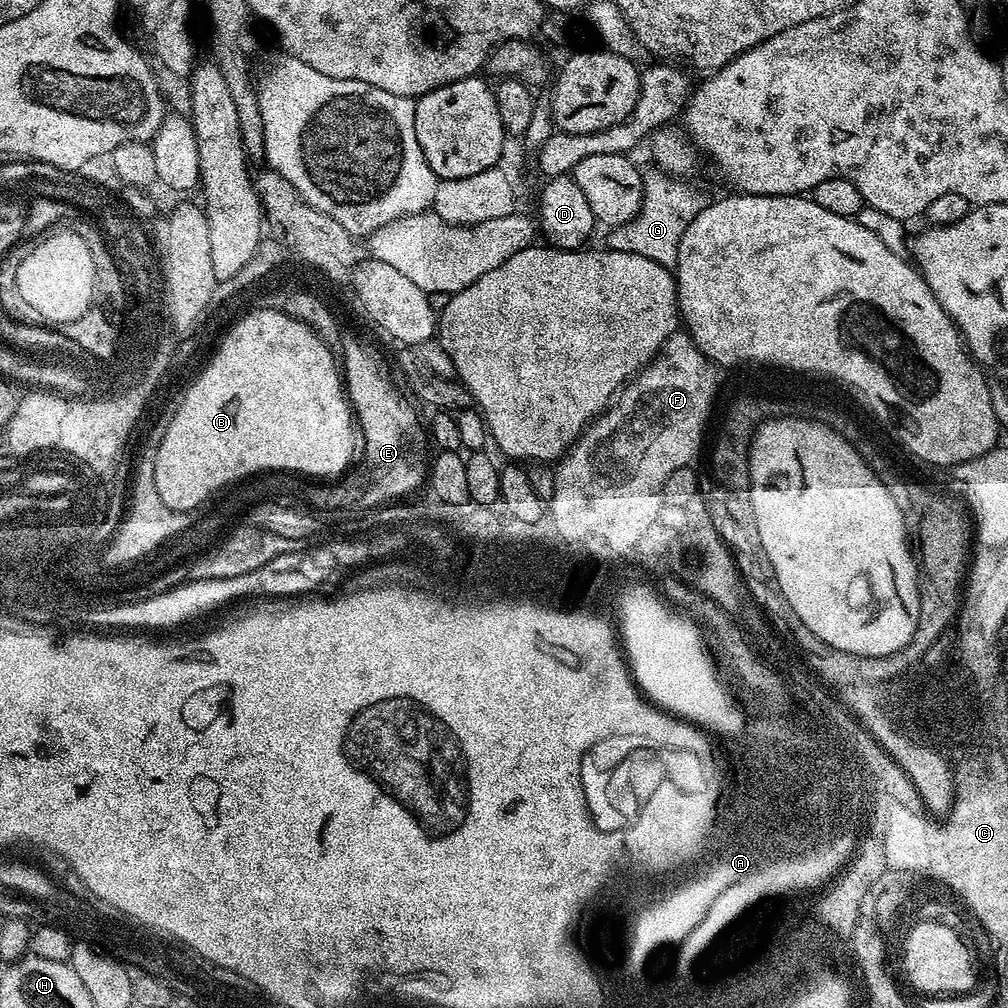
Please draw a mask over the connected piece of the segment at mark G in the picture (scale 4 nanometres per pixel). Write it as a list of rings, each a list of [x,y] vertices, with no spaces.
[[[660,169],[646,170],[642,177],[642,202],[637,213],[630,221],[608,232],[605,247],[614,252],[642,254],[664,267],[675,267],[682,234],[704,205],[703,198],[687,184],[687,181],[668,176]]]

